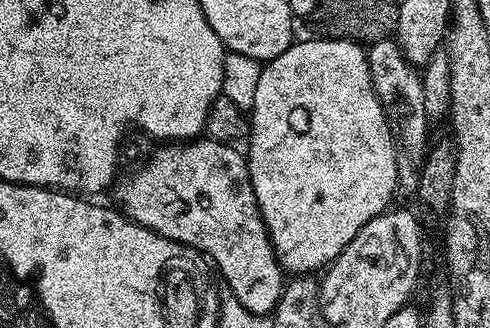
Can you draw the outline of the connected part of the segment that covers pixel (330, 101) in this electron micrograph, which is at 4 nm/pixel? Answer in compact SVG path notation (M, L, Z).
M324 36L324 38L308 38L305 42L296 40L290 48L286 48L286 52L282 52L282 56L278 56L272 62L263 63L258 76L258 92L254 96L254 104L250 111L250 137L247 139L247 146L248 171L264 227L268 229L268 238L272 241L272 247L281 267L292 276L308 276L316 272L312 270L323 271L343 252L346 244L350 244L350 240L358 236L358 232L371 218L377 218L393 205L392 197L398 194L400 184L398 143L392 137L388 117L382 108L380 97L374 90L367 49L361 43L351 42L349 39Z

